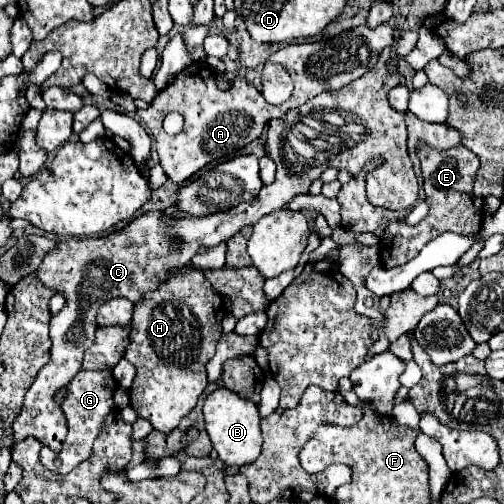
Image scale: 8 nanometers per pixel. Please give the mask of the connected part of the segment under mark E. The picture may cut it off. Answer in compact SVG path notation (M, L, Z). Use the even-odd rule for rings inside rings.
M457 145L447 151L431 151L431 147L419 147L421 171L425 181L425 195L429 205L429 215L415 227L391 223L381 239L381 263L383 267L397 267L411 261L423 245L445 231L453 231L459 235L475 235L481 227L481 211L477 209L477 201L473 197L473 181L479 169L479 157L471 153L467 147Z

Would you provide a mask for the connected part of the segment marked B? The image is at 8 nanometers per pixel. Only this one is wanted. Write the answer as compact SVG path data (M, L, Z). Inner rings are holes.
M217 387L203 403L205 431L211 437L213 449L219 453L219 459L227 465L247 465L253 463L261 453L261 429L259 429L259 411L251 399L243 399L225 387Z

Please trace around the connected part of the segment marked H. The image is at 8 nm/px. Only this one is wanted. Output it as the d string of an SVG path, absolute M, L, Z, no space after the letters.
M183 269L165 281L159 289L145 293L145 297L133 307L133 323L135 331L131 331L131 343L125 351L125 359L133 363L137 369L135 381L129 389L131 407L139 417L147 419L153 429L161 433L171 433L179 421L193 411L199 395L207 387L205 365L215 355L215 345L221 337L221 317L223 317L223 299L221 295L207 283L199 269Z

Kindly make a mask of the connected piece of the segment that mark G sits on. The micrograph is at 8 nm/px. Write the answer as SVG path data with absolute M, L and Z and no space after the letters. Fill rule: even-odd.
M79 371L77 373L77 379L69 383L69 395L63 399L63 413L69 423L69 435L59 453L55 453L49 447L42 447L40 460L45 468L53 473L69 473L73 467L77 467L81 461L85 461L91 455L91 443L95 441L95 435L99 433L101 421L113 409L115 389L117 385L113 381L111 371Z

